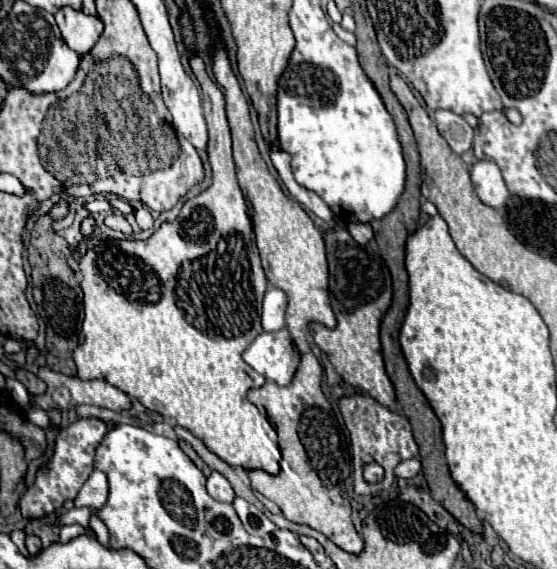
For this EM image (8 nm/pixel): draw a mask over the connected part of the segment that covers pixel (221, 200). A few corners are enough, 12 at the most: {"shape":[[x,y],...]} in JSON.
{"shape":[[195,57],[213,183],[81,257],[81,379],[229,465],[279,473],[267,279],[225,99]]}

